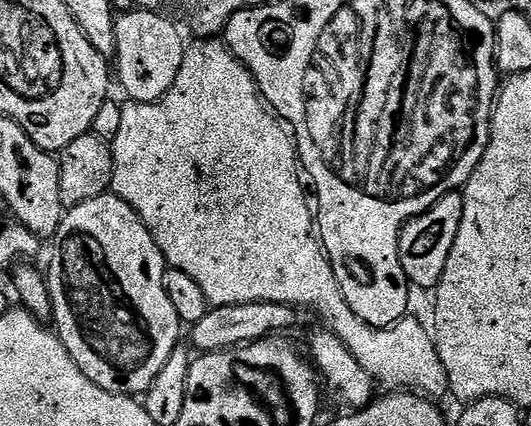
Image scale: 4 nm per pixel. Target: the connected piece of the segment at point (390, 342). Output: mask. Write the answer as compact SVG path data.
M197 38L192 43L189 42L184 48L182 57L182 69L178 69L178 77L174 77L174 85L158 101L153 103L134 103L125 102L122 106L122 126L118 129L118 137L110 140L112 156L114 157L114 173L112 174L111 190L121 199L126 201L138 213L140 220L150 229L158 249L164 254L164 262L173 271L186 273L190 281L195 281L198 289L206 297L206 301L212 307L221 307L222 305L250 305L251 303L261 303L270 301L271 303L281 303L287 307L305 309L304 307L313 307L322 318L325 319L327 326L332 334L338 336L342 345L354 353L354 361L366 369L366 373L377 384L380 383L384 389L399 389L404 393L419 393L424 397L437 397L436 395L449 394L448 374L446 365L442 365L442 357L438 357L436 341L431 330L428 331L413 317L405 317L394 327L371 327L362 321L346 305L342 297L342 289L338 285L338 277L334 277L332 263L328 255L324 252L324 244L320 242L317 232L314 230L314 207L310 202L310 195L304 192L305 180L302 178L302 168L298 158L298 152L293 136L289 128L270 110L261 95L254 77L234 57L234 53L228 48L227 43L219 38Z

